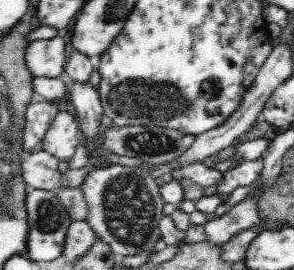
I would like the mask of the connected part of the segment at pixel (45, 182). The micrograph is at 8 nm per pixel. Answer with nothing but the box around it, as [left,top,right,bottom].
[21,150,60,191]

